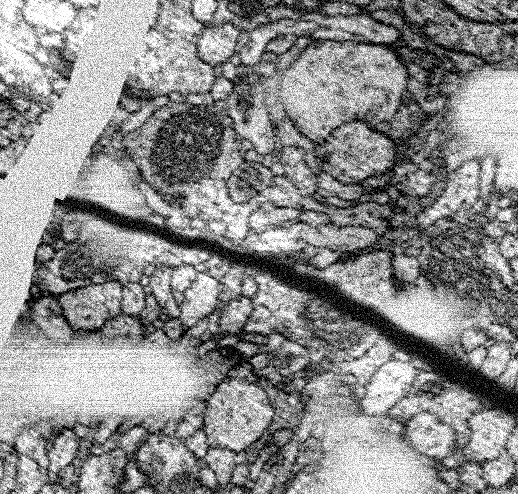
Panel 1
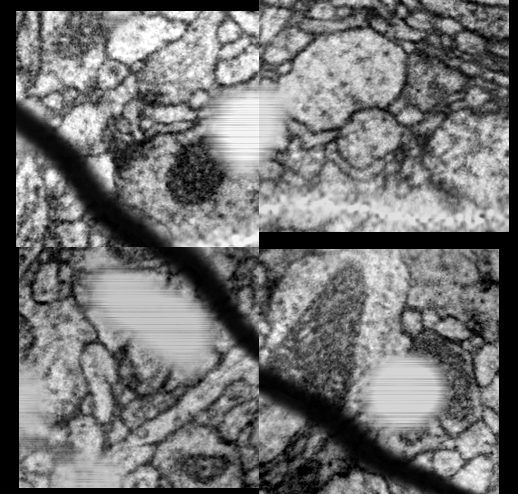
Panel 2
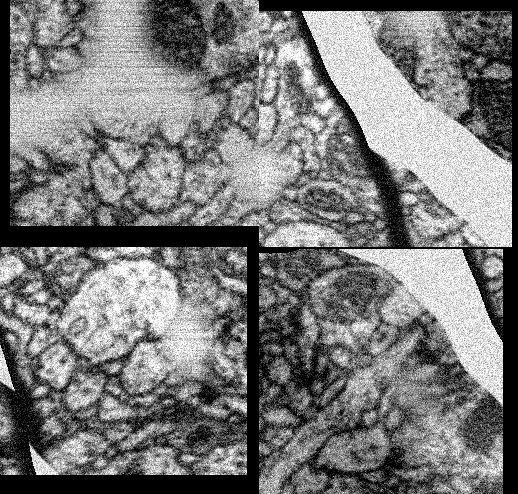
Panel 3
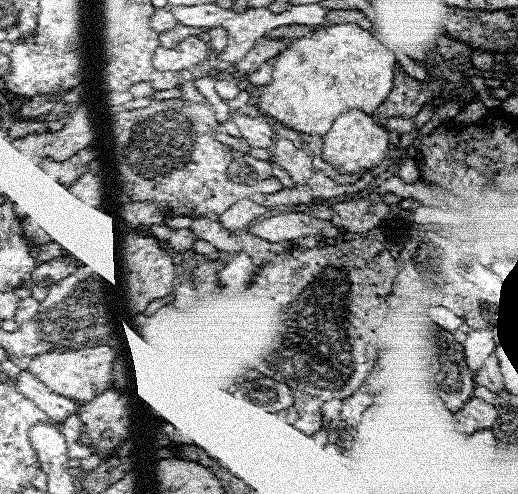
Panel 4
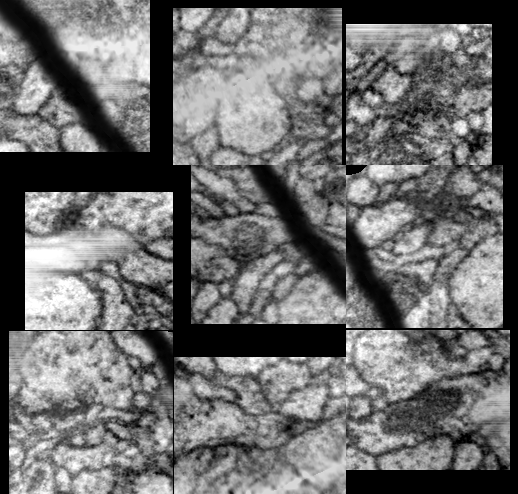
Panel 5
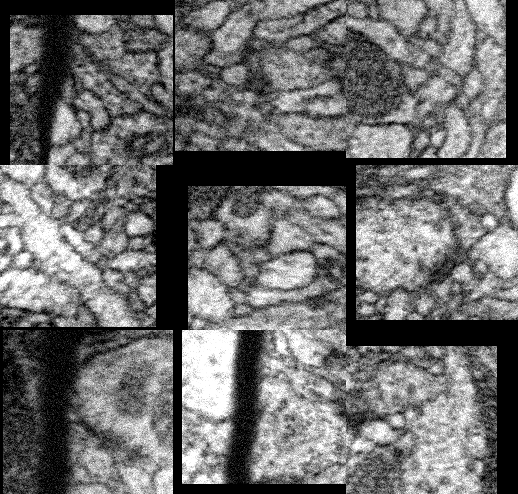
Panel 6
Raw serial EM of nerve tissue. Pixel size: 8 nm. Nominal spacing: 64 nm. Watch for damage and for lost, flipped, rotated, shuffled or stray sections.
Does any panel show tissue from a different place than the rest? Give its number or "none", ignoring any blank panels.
none

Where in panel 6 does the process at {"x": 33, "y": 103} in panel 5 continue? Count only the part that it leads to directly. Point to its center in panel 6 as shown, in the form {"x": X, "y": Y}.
{"x": 287, "y": 237}

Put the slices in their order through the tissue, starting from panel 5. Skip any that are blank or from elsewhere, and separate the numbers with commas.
5, 1, 4, 2, 3, 6

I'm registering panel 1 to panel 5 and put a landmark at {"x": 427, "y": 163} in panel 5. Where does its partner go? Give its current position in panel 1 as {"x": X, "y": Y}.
{"x": 482, "y": 256}

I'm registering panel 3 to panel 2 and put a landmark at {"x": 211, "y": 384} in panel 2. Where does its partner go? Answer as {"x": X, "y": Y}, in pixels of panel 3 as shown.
{"x": 219, "y": 195}

